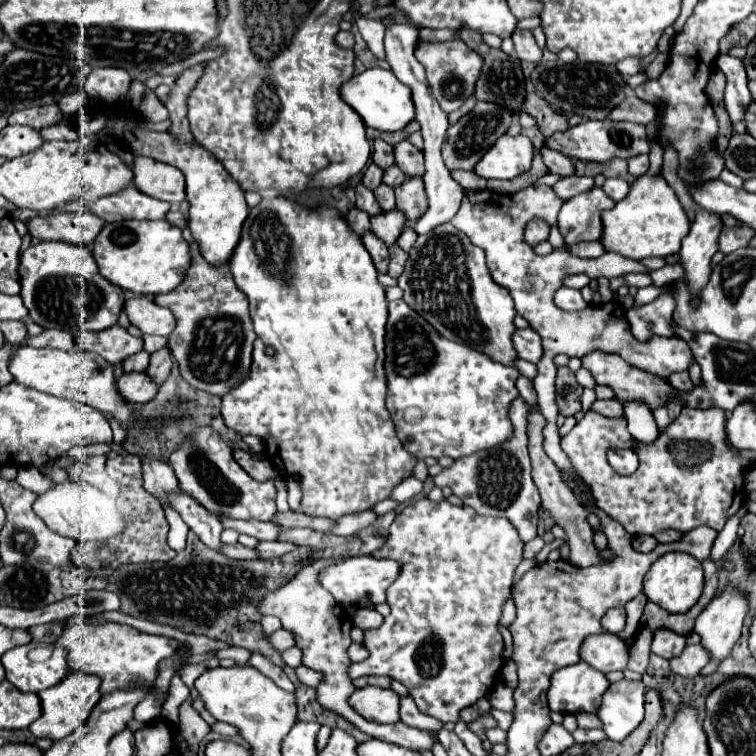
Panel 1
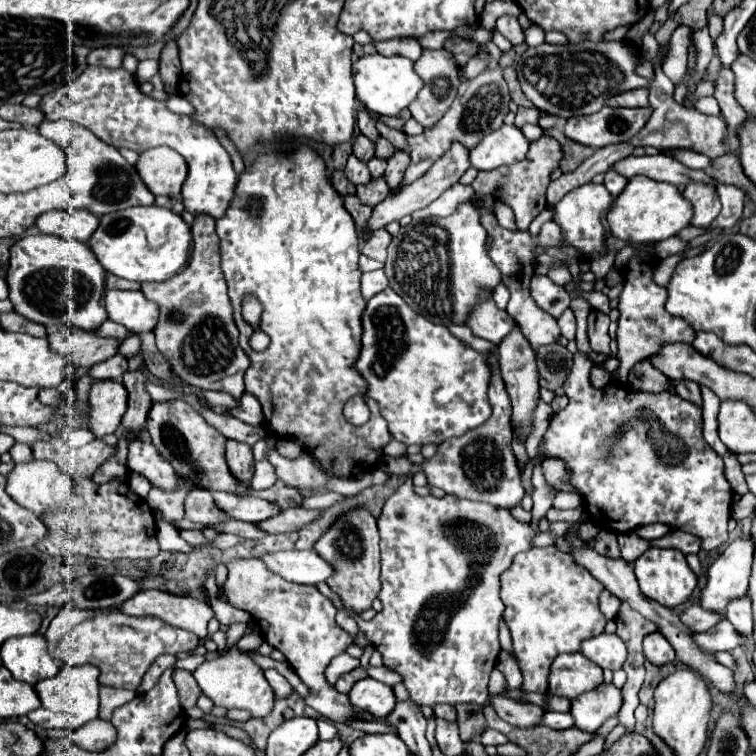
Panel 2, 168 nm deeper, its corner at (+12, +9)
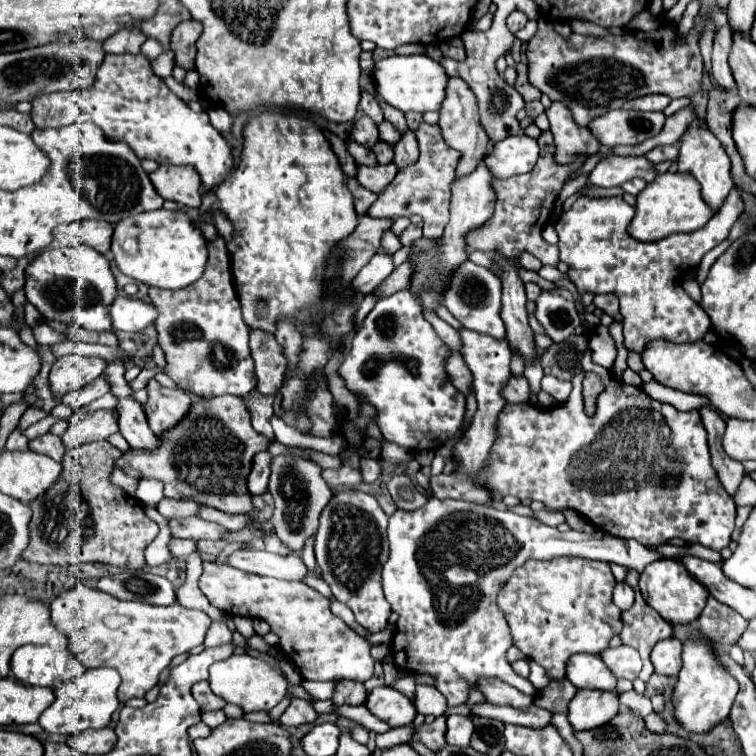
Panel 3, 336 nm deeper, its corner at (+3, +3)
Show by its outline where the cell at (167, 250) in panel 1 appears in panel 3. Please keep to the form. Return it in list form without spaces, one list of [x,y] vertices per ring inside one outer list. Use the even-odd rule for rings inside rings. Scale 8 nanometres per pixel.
[[[161,208],[121,220],[113,232],[111,252],[117,268],[129,278],[147,286],[179,290],[203,276],[207,262],[207,240],[201,236],[199,224],[185,212],[167,212]]]

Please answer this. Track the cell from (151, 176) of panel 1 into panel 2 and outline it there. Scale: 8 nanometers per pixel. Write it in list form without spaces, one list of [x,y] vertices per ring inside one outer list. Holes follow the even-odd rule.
[[[158,146],[140,154],[136,164],[140,178],[154,196],[178,196],[188,174],[186,160],[172,148]]]

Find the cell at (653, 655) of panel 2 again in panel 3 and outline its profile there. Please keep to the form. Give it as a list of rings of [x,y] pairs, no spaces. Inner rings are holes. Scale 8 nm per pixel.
[[[667,638],[655,644],[651,652],[651,662],[657,674],[663,676],[677,676],[681,670],[681,648],[683,644],[677,638]]]

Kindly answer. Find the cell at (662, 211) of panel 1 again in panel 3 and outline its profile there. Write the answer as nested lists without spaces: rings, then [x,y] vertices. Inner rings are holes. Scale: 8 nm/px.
[[[665,172],[659,174],[659,178],[655,178],[651,184],[647,184],[645,190],[637,196],[635,216],[627,232],[639,242],[655,242],[671,234],[695,232],[697,228],[703,228],[711,220],[711,216],[713,210],[703,202],[701,186],[695,182],[695,178],[679,172]]]

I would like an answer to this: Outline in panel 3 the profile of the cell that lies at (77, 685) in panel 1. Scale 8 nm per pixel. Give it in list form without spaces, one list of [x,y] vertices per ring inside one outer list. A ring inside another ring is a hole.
[[[93,668],[85,670],[81,676],[63,682],[55,688],[55,702],[41,714],[39,724],[49,734],[65,734],[73,736],[87,728],[105,728],[111,722],[111,714],[119,708],[117,688],[119,688],[119,674],[113,668]]]

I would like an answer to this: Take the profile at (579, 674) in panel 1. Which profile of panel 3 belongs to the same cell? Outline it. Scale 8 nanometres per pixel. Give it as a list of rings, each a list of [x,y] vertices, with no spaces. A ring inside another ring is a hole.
[[[573,654],[573,658],[569,658],[567,662],[567,678],[579,690],[613,690],[617,682],[603,660],[593,654]]]

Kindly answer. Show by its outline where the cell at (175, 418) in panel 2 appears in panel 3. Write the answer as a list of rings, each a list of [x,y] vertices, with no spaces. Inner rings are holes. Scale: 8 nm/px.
[[[149,380],[147,392],[149,400],[145,404],[145,414],[151,430],[161,438],[161,434],[173,430],[173,426],[177,426],[177,422],[181,422],[181,418],[189,414],[191,398],[183,390],[163,388],[155,380]]]

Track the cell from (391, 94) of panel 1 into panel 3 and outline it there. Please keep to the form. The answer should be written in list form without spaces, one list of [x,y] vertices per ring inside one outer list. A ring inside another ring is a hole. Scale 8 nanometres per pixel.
[[[395,54],[389,58],[381,58],[379,62],[375,62],[373,78],[375,78],[377,94],[387,104],[391,104],[393,108],[401,112],[421,112],[423,114],[429,110],[439,110],[445,98],[447,74],[435,60],[431,60],[425,54],[417,54],[417,56],[397,56]]]

